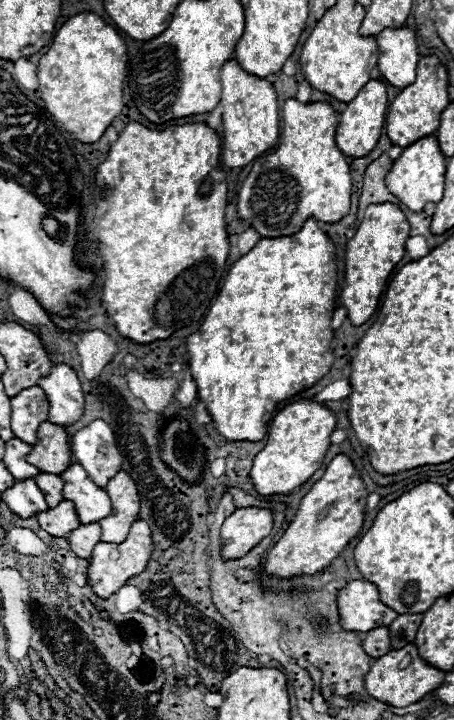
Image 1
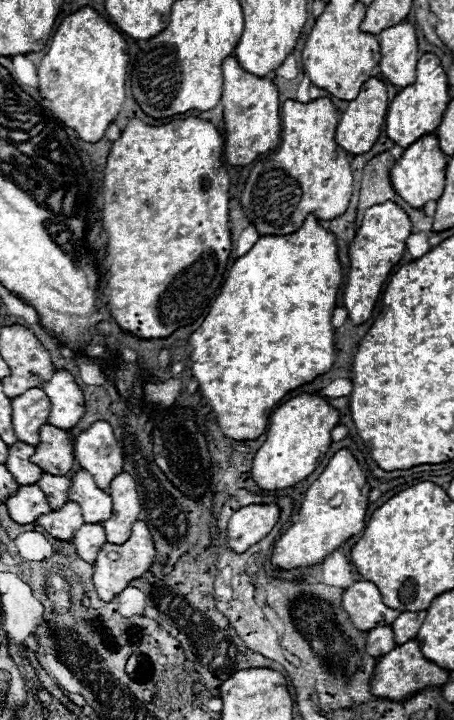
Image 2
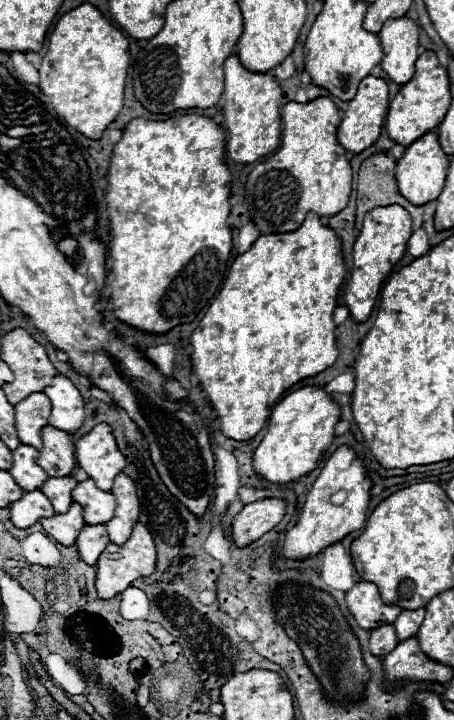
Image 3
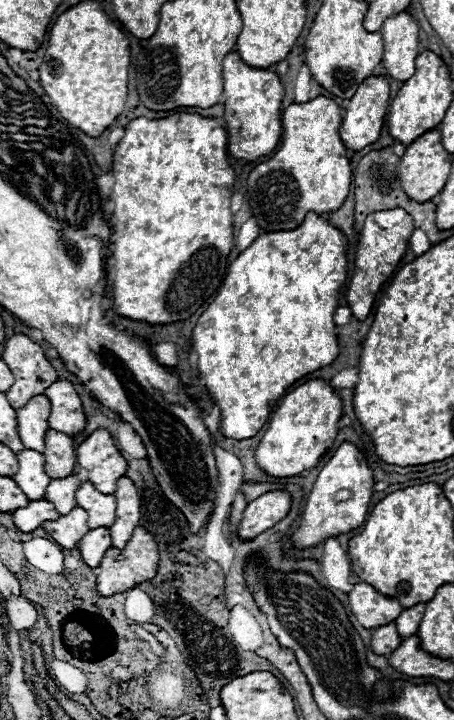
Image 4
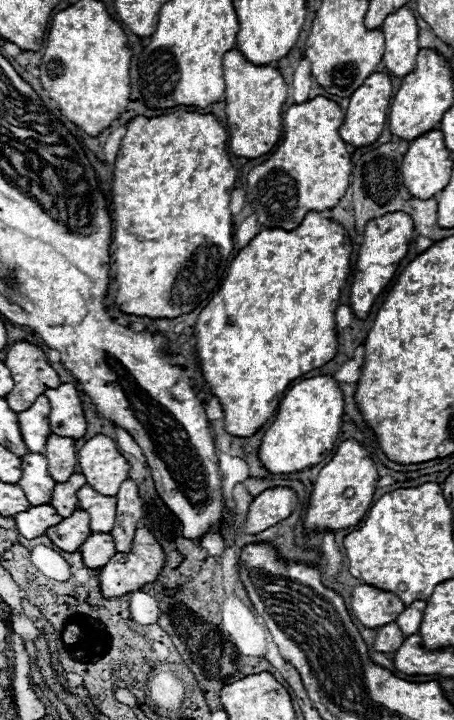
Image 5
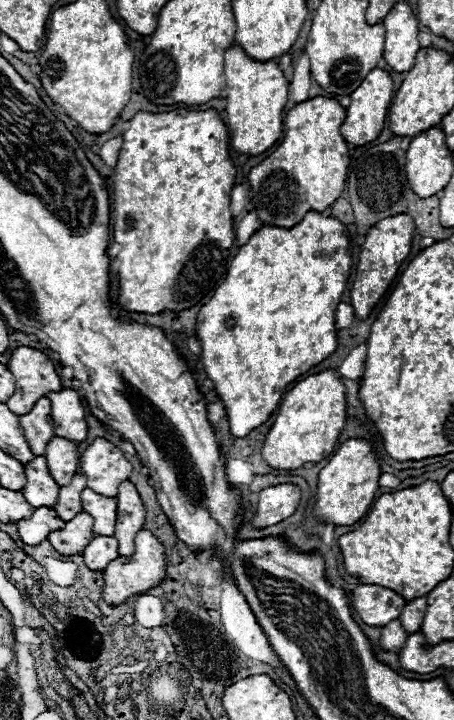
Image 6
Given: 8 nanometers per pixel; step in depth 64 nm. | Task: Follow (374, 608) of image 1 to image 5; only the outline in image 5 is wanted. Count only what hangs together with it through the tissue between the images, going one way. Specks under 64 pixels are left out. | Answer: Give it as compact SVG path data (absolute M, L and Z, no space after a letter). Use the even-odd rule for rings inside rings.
M368 584L354 586L352 590L350 610L368 628L378 628L394 622L404 608L406 606L402 600L392 592L384 592Z

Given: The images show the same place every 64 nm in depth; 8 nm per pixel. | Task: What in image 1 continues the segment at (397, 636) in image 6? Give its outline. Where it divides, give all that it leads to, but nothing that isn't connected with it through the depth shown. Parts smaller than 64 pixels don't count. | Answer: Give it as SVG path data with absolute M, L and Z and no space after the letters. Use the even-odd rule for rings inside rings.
M374 628L366 632L366 638L362 640L362 648L368 656L372 658L380 658L386 652L390 652L390 636L388 636L388 628Z

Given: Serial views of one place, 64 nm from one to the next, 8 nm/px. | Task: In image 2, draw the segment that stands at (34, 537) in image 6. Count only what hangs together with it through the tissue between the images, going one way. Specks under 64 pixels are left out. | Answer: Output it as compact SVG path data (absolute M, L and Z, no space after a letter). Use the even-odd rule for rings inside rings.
M36 484L18 486L16 494L12 494L4 504L8 506L12 520L18 524L30 524L36 520L36 516L50 512L48 500Z

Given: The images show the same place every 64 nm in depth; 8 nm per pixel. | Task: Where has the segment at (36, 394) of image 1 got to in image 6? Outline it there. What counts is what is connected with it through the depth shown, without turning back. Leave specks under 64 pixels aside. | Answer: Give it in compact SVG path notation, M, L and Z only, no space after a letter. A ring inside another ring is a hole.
M42 396L28 414L20 416L20 426L24 428L24 438L32 448L34 456L44 456L46 444L54 436L54 428L50 422L50 400Z

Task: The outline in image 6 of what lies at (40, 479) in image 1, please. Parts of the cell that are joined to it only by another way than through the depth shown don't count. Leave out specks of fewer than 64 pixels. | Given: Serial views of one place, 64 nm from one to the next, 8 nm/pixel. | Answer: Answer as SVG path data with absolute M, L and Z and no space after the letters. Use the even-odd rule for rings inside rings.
M74 474L72 482L68 486L60 486L58 490L58 500L56 500L56 512L60 512L62 520L72 520L76 512L82 512L82 502L80 502L80 492L86 488L86 476Z

